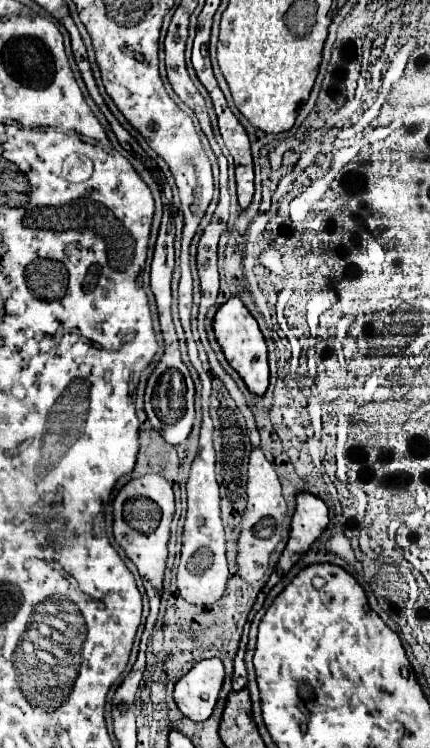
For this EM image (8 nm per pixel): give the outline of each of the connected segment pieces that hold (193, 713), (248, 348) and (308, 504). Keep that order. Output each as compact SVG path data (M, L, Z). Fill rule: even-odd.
M219 658L201 660L175 684L175 704L187 718L203 722L211 716L217 704L221 684L223 662Z
M231 296L215 314L213 320L213 330L215 338L227 358L227 362L239 372L239 376L245 380L247 388L255 396L263 396L267 386L269 386L269 364L267 364L267 344L265 338L257 326L257 320L249 314L245 304L237 298Z
M299 494L297 496L297 510L293 514L291 536L289 542L277 562L277 570L287 574L291 566L309 552L313 542L325 532L329 524L327 506L313 494Z

